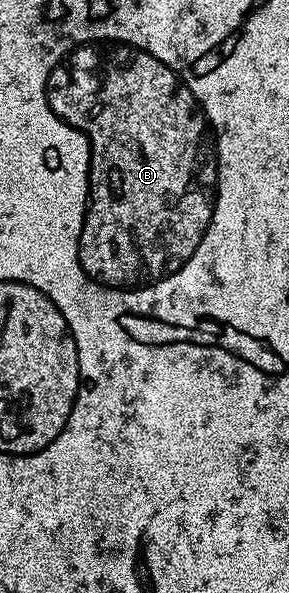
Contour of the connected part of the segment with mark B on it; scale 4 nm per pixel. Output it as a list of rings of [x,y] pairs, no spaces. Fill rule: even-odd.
[[[93,42],[72,49],[46,77],[46,91],[48,105],[57,118],[78,129],[92,145],[90,199],[80,235],[84,273],[99,284],[124,290],[124,280],[120,280],[124,272],[161,272],[163,276],[177,272],[184,265],[180,261],[180,232],[188,224],[180,224],[180,204],[176,204],[176,216],[172,216],[172,208],[164,208],[164,200],[184,196],[180,172],[216,172],[214,136],[192,91],[149,52],[115,42]],[[168,236],[176,236],[176,244],[164,244]],[[168,256],[176,256],[176,260],[168,264]]]

